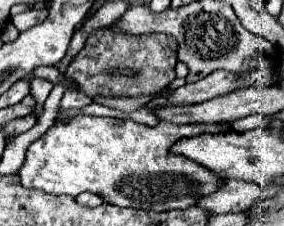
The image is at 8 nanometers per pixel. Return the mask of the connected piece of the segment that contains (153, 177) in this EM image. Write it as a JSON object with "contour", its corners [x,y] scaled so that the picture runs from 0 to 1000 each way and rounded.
{"contour":[[[243,518],[229,544],[180,553],[137,615],[123,615],[95,677],[88,721],[60,774],[81,827],[123,827],[173,863],[335,854],[370,898],[461,925],[658,925],[687,907],[701,863],[729,863],[778,827],[743,757],[673,721],[665,704],[595,686],[616,624],[687,606],[701,588],[785,588],[799,553],[609,553],[567,544],[553,562],[496,553],[475,535],[419,535],[391,518]]]}

